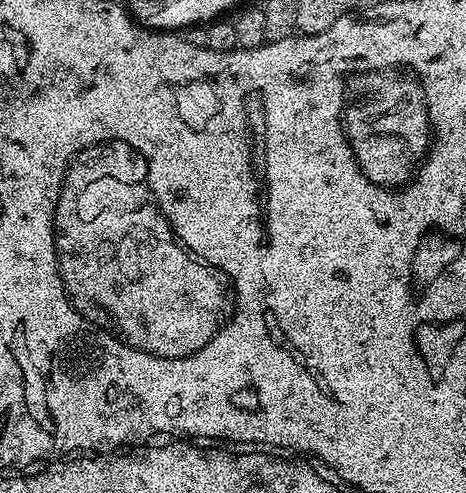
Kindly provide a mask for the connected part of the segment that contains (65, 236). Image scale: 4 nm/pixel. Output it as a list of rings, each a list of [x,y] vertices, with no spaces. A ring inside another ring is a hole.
[[[107,141],[97,143],[95,147],[86,147],[83,151],[78,152],[76,161],[71,162],[70,166],[66,168],[66,180],[62,182],[62,192],[58,198],[58,204],[54,206],[54,248],[58,251],[58,271],[62,275],[62,284],[66,286],[66,296],[70,298],[70,304],[94,326],[113,333],[130,347],[140,349],[149,355],[165,359],[188,357],[192,353],[204,349],[204,345],[208,345],[208,341],[212,341],[212,337],[216,337],[218,330],[234,313],[236,300],[230,276],[211,263],[204,263],[201,259],[191,255],[179,243],[178,238],[174,236],[173,229],[170,228],[170,223],[162,214],[161,206],[150,193],[145,157],[138,151],[127,149],[121,142]],[[93,163],[102,163],[102,167],[90,167]]]

